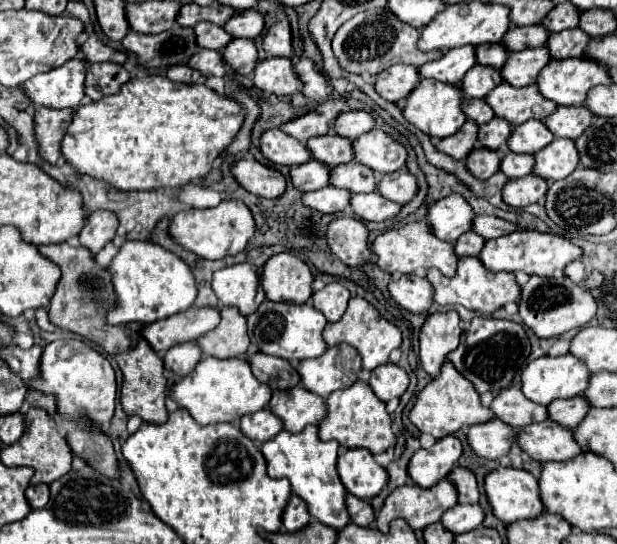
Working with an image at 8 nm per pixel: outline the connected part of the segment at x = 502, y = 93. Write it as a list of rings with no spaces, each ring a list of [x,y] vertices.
[[[502,82],[486,96],[486,102],[492,106],[498,118],[506,118],[512,126],[524,124],[526,120],[532,120],[532,118],[542,120],[556,110],[556,104],[546,100],[538,92],[536,84],[514,88],[508,82]]]

